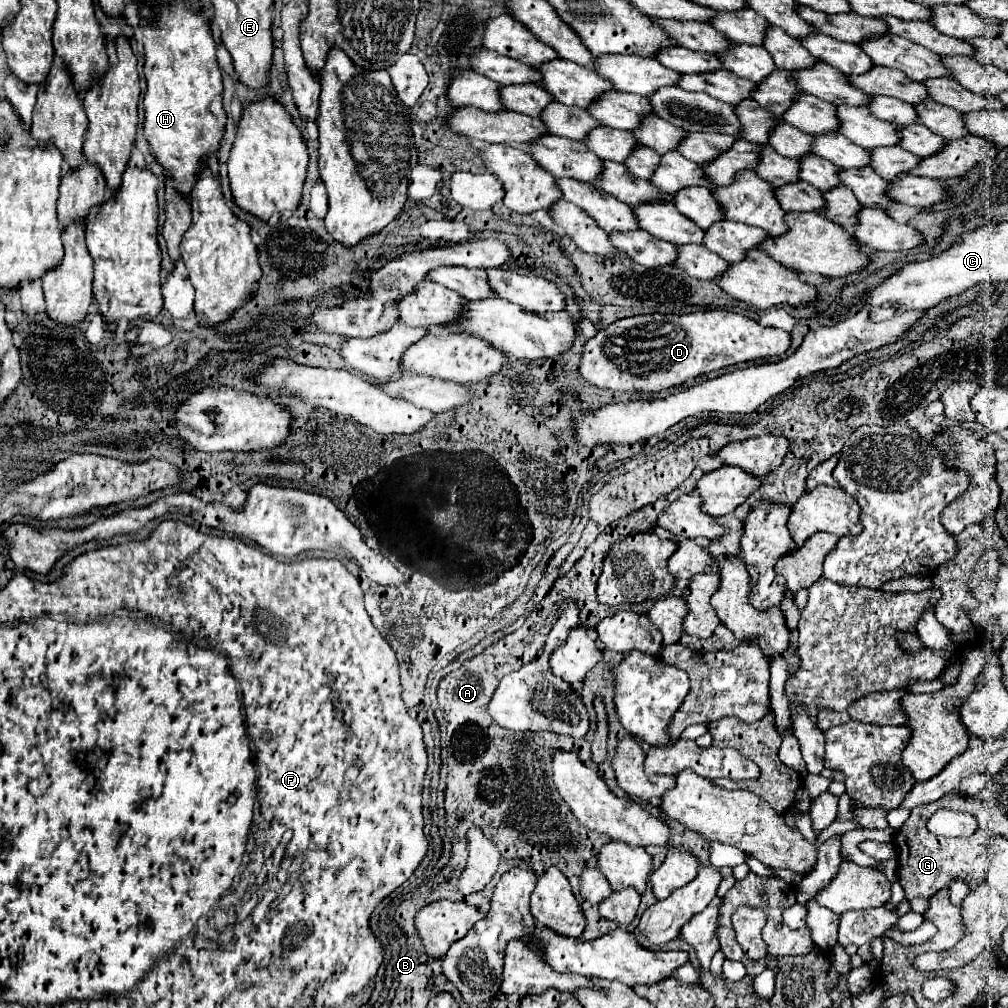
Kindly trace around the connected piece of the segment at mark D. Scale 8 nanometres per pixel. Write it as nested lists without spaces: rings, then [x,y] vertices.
[[[725,310],[685,316],[643,314],[617,320],[607,330],[599,330],[599,334],[585,344],[579,372],[599,388],[657,394],[725,366],[781,356],[789,346],[789,332],[765,328],[747,316]]]

